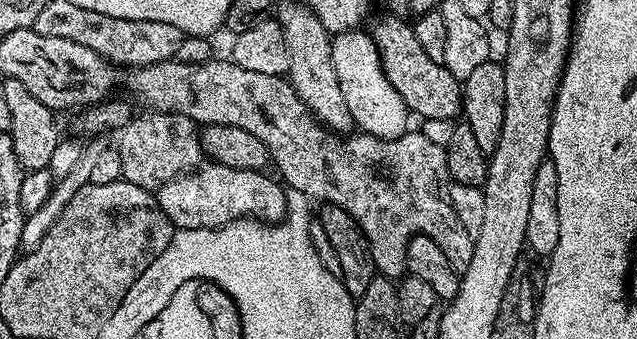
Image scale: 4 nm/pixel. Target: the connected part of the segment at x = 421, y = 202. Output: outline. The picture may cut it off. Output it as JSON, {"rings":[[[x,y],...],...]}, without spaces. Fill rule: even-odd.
{"rings":[[[214,59],[203,63],[205,69],[177,69],[181,62],[161,61],[161,69],[153,65],[153,73],[145,68],[138,70],[133,79],[133,89],[146,101],[150,110],[158,113],[180,113],[182,118],[198,121],[201,127],[230,125],[230,130],[251,131],[259,143],[269,149],[270,158],[281,171],[280,180],[290,190],[298,189],[309,197],[318,197],[318,202],[341,205],[359,223],[367,235],[377,273],[390,279],[406,276],[405,248],[414,237],[429,237],[451,259],[453,268],[464,271],[471,263],[474,237],[463,231],[459,215],[451,207],[449,198],[449,172],[445,150],[436,145],[425,133],[406,131],[401,137],[388,141],[364,131],[354,132],[354,137],[341,141],[340,132],[322,123],[317,114],[307,107],[307,103],[295,91],[291,81],[284,76],[259,75],[259,71],[247,71],[234,65],[232,60]]]}

